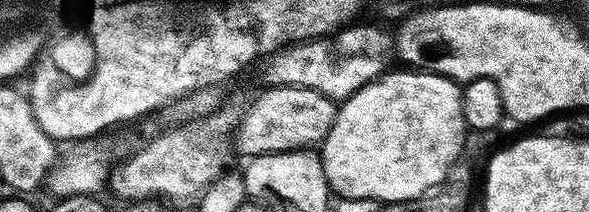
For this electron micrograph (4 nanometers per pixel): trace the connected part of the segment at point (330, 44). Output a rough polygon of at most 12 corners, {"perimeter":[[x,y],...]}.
{"perimeter":[[378,27],[279,50],[270,87],[344,101],[387,74],[396,43]]}

